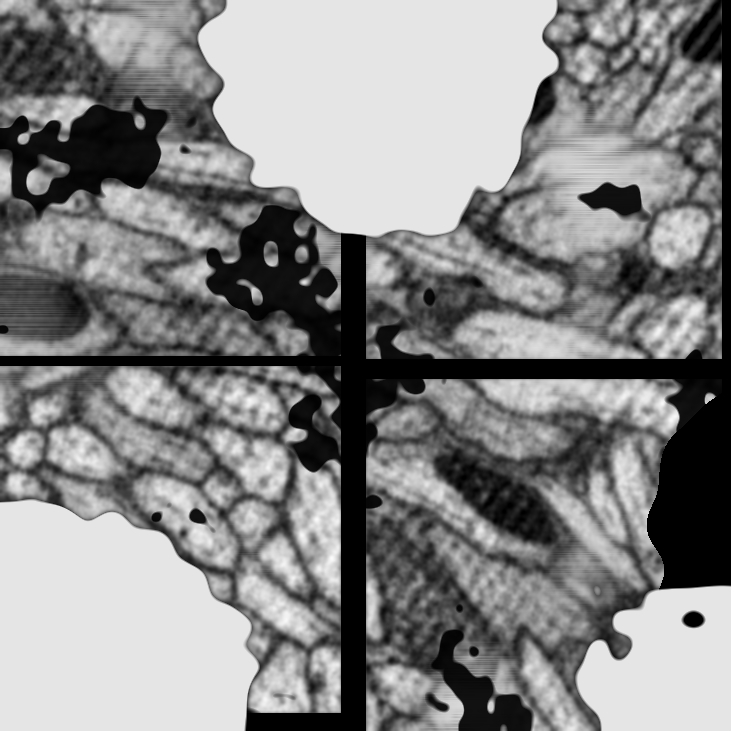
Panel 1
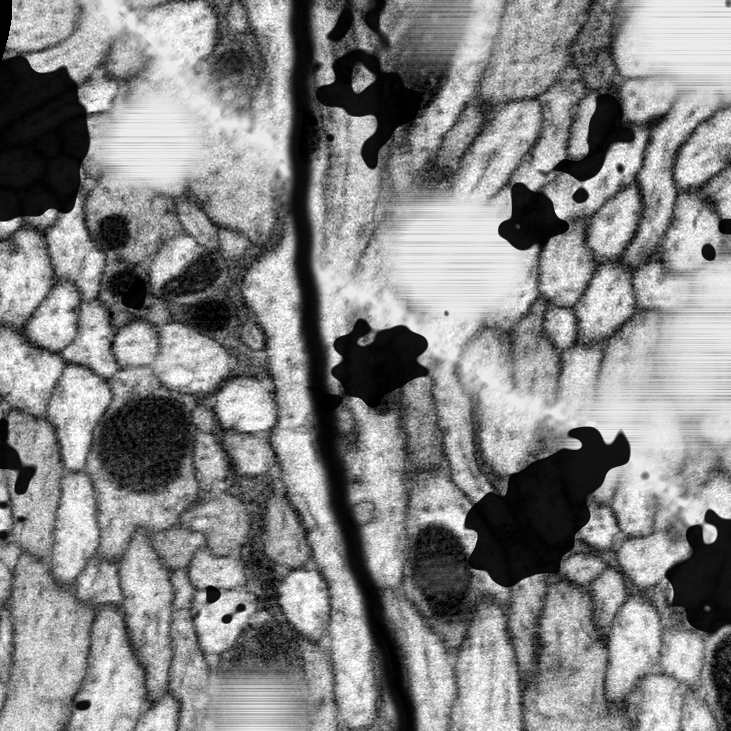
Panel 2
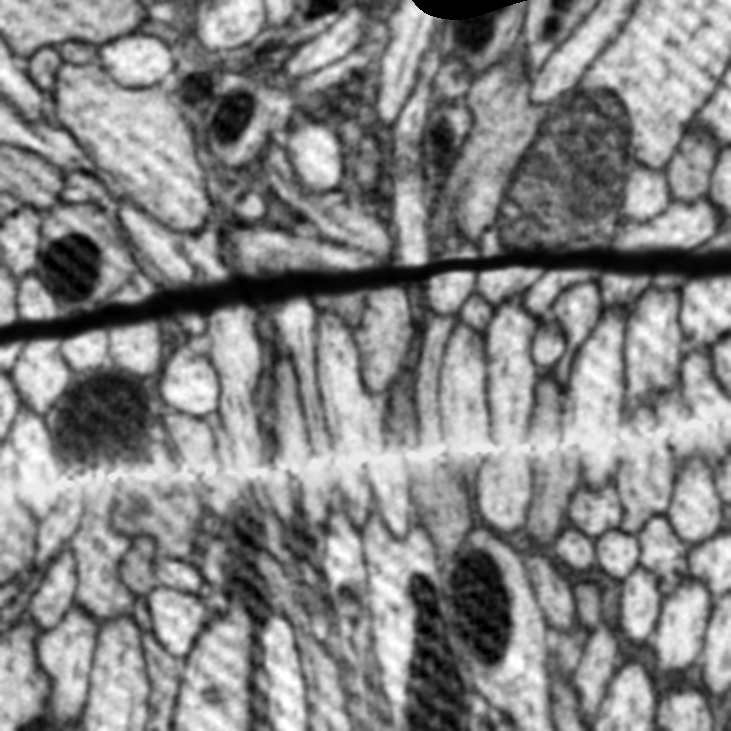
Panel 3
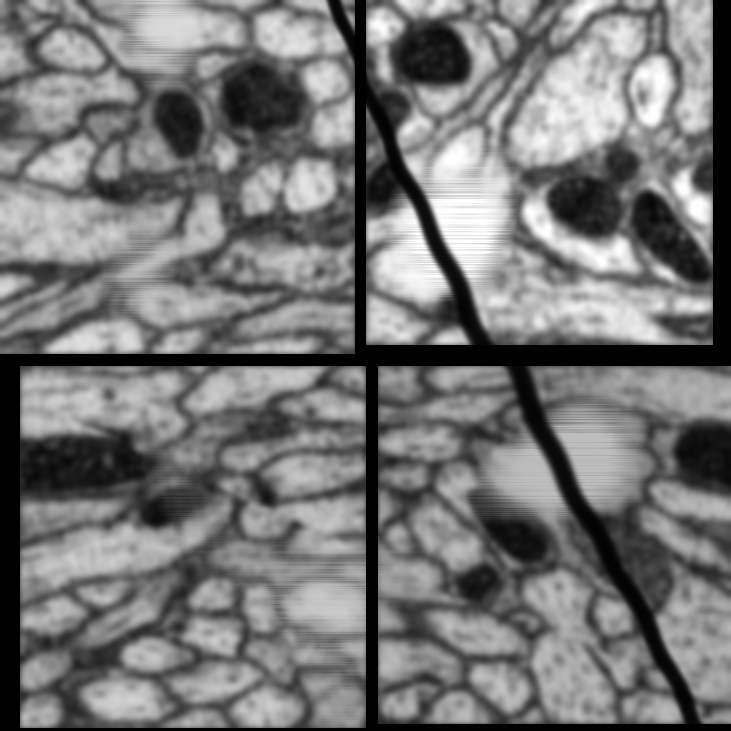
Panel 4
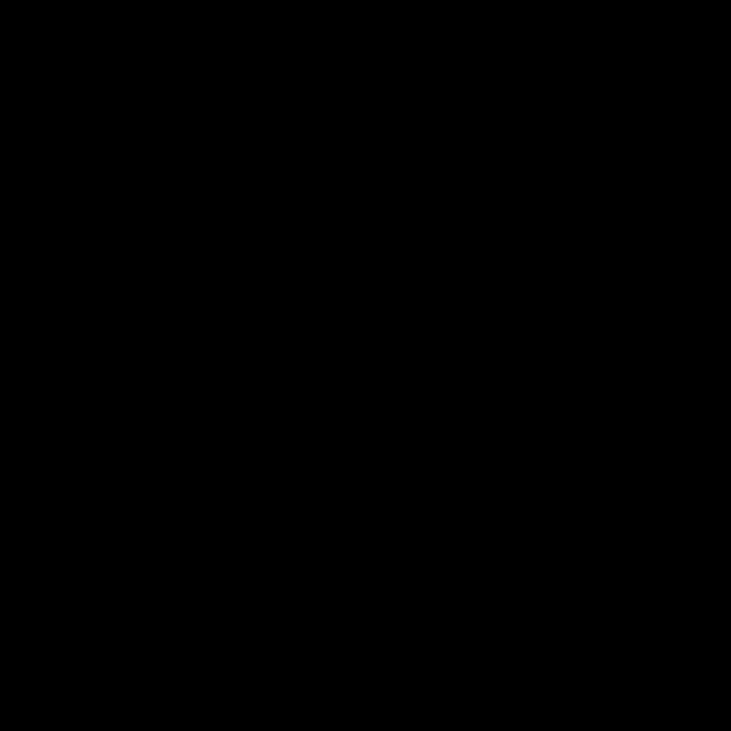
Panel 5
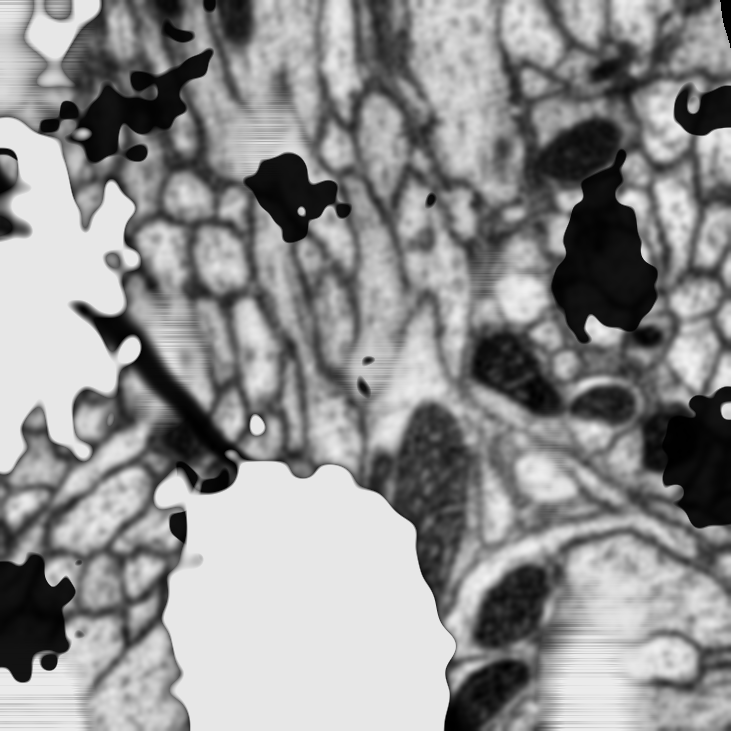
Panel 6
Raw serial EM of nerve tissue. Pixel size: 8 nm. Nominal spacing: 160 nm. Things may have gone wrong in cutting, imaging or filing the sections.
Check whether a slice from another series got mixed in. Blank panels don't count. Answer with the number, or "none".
none

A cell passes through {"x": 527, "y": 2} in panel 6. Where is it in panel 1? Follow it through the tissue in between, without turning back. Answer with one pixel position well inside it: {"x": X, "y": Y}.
{"x": 113, "y": 38}

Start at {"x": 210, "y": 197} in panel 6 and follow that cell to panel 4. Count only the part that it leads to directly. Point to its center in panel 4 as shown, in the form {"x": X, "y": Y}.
{"x": 271, "y": 515}

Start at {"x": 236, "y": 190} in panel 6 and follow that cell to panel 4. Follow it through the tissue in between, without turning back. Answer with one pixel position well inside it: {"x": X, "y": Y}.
{"x": 247, "y": 457}

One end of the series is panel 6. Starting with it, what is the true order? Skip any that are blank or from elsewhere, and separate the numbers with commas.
6, 4, 3, 1, 2

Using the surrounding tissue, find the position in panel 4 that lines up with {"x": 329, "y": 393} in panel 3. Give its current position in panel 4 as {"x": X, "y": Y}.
{"x": 319, "y": 330}

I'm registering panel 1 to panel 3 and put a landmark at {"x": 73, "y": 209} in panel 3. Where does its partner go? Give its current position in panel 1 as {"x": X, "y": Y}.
{"x": 575, "y": 111}

